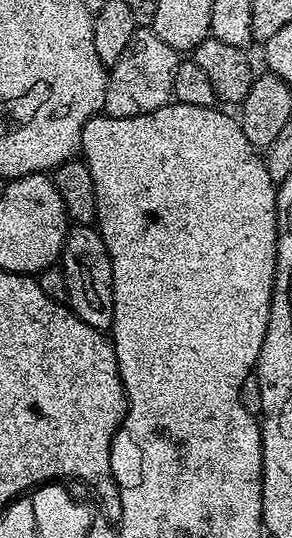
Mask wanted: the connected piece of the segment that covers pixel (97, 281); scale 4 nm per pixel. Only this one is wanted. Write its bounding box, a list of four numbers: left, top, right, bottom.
[58,225,114,332]

